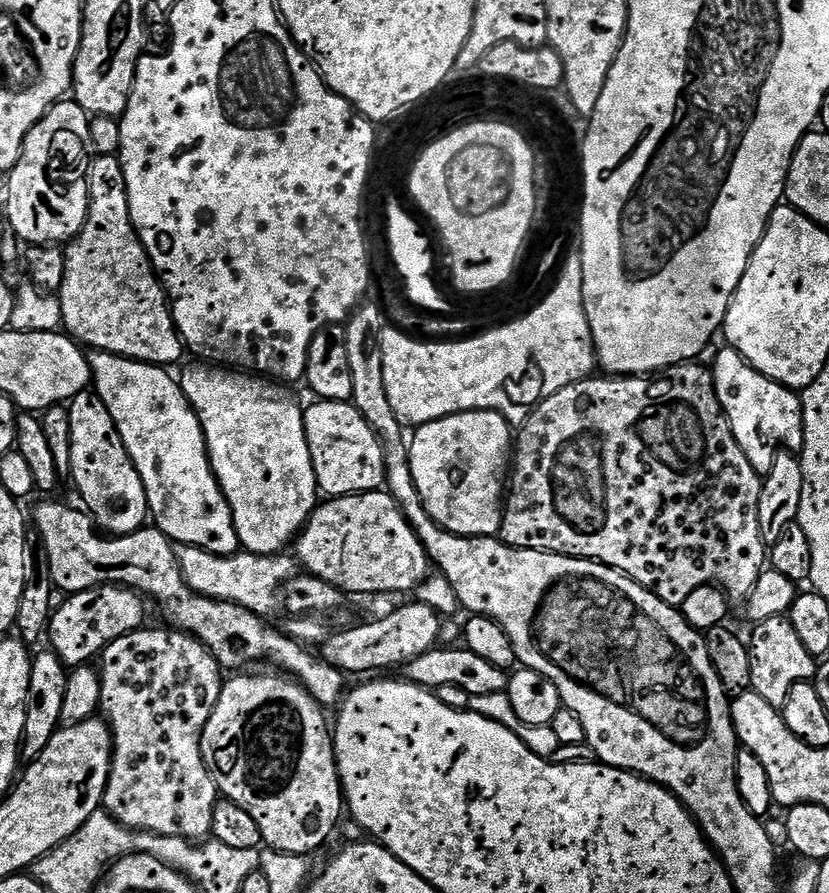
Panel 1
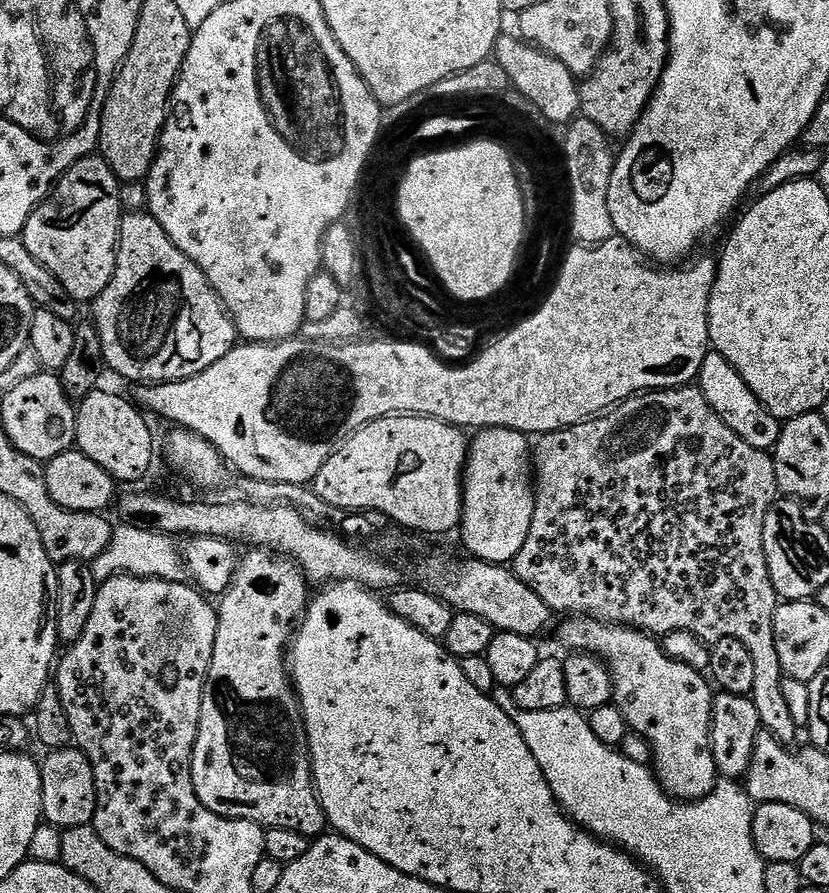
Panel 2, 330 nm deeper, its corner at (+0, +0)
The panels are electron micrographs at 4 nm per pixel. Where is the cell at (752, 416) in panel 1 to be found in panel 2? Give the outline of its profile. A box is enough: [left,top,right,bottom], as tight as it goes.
[698,350,781,449]

